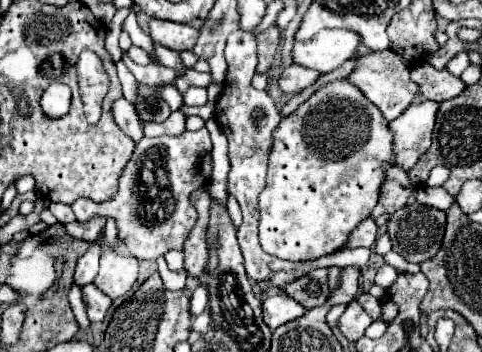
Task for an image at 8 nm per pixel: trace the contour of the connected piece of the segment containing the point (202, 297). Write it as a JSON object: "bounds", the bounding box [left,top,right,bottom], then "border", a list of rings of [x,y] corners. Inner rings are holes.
{"bounds":[191,283,209,315],"border":[[[201,283],[201,285],[193,291],[193,297],[191,297],[191,313],[193,313],[193,315],[199,315],[199,313],[205,309],[207,301],[209,301],[207,285],[203,285],[203,283]]]}

